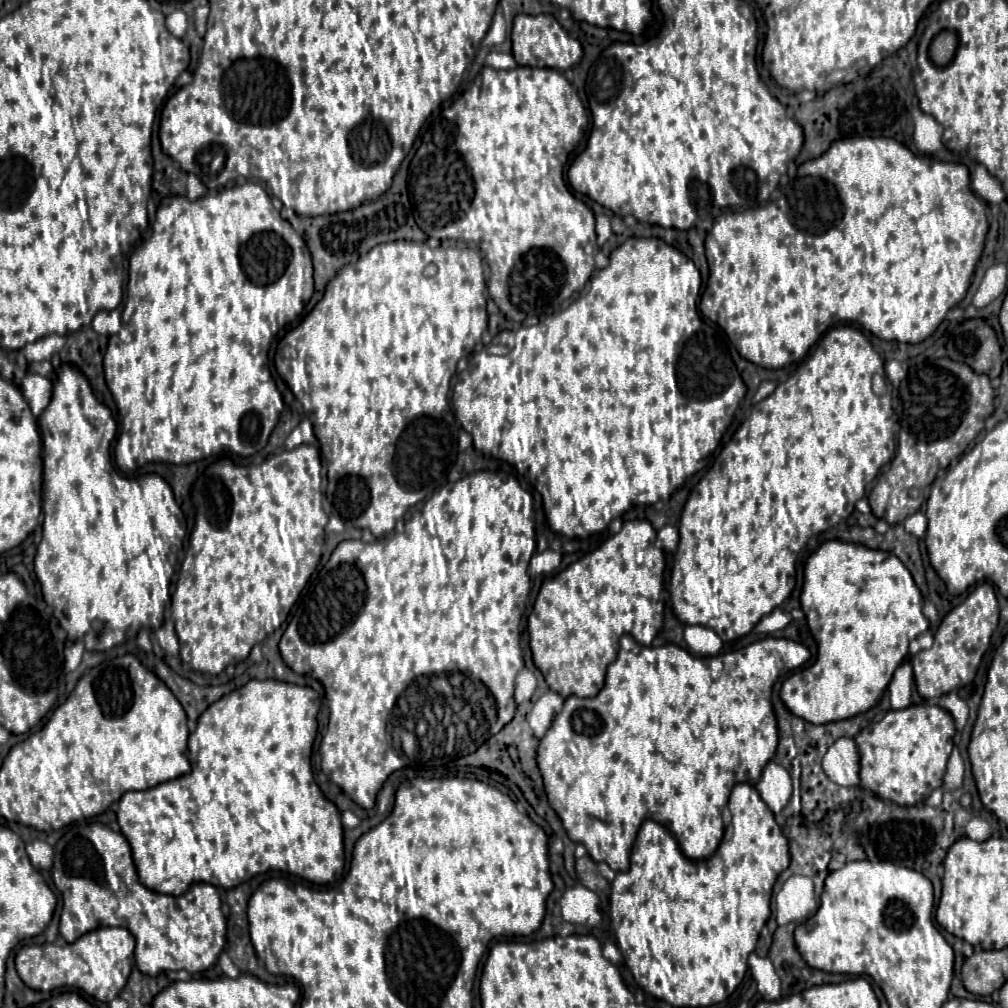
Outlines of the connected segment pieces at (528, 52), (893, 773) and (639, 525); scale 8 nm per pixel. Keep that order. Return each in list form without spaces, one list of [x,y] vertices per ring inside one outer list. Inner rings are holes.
[[[516,15],[514,27],[512,27],[512,55],[518,65],[526,67],[552,67],[558,71],[566,71],[576,67],[582,59],[582,45],[572,39],[560,23],[552,15]]]
[[[912,705],[900,711],[888,711],[882,721],[866,727],[864,731],[860,731],[858,737],[854,737],[860,753],[860,787],[870,789],[880,799],[892,801],[902,807],[912,807],[928,799],[934,789],[942,787],[946,763],[954,747],[954,733],[956,729],[952,715],[936,705]]]
[[[626,521],[622,525],[622,529],[612,535],[608,541],[604,541],[596,551],[592,551],[590,555],[582,557],[580,561],[572,563],[568,569],[564,569],[562,573],[546,579],[542,583],[542,589],[538,593],[538,599],[534,603],[534,609],[528,617],[528,633],[530,633],[530,649],[532,649],[532,659],[534,659],[534,665],[536,669],[540,669],[540,673],[544,675],[548,687],[552,691],[556,691],[558,695],[562,695],[564,699],[576,695],[576,697],[596,697],[598,691],[602,689],[604,685],[604,675],[606,675],[606,667],[616,659],[616,647],[618,647],[618,641],[622,635],[632,635],[640,645],[652,645],[652,639],[656,637],[656,633],[662,629],[662,621],[664,621],[664,607],[662,607],[662,601],[660,601],[660,591],[662,591],[662,575],[664,575],[664,553],[662,549],[658,549],[656,545],[656,531],[652,529],[652,525],[648,521]]]

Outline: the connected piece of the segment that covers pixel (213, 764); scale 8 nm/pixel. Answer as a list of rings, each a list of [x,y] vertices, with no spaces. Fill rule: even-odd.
[[[274,679],[250,681],[242,689],[236,689],[230,695],[222,697],[220,701],[212,703],[200,715],[198,727],[190,735],[190,741],[188,741],[192,771],[188,775],[174,779],[174,781],[160,783],[148,791],[124,793],[122,799],[118,801],[118,813],[116,813],[118,825],[122,829],[122,835],[128,839],[128,843],[132,847],[132,857],[134,857],[140,881],[148,889],[152,889],[156,893],[164,893],[164,895],[184,895],[194,883],[208,883],[218,889],[232,889],[232,887],[238,887],[242,883],[250,881],[252,877],[256,877],[260,873],[268,873],[268,871],[290,873],[290,875],[296,875],[296,877],[310,881],[314,885],[340,883],[344,877],[344,843],[342,843],[344,829],[342,829],[342,821],[340,821],[340,811],[336,809],[336,805],[332,801],[328,801],[320,793],[318,785],[314,783],[312,769],[310,769],[312,743],[316,737],[316,729],[318,729],[318,723],[316,723],[318,711],[320,711],[320,697],[314,689],[298,687],[298,685],[290,685],[290,683],[282,683],[282,681],[274,681]]]

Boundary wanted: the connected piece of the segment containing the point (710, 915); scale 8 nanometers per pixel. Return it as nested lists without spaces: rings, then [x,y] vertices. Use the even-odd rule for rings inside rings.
[[[738,783],[734,789],[732,789],[732,795],[730,795],[730,803],[728,803],[728,809],[732,813],[732,823],[726,827],[726,835],[720,843],[720,847],[716,849],[716,853],[710,857],[710,859],[704,859],[704,861],[690,861],[678,847],[676,839],[672,837],[672,833],[658,825],[656,821],[652,819],[646,819],[638,831],[638,837],[636,837],[636,843],[634,843],[634,849],[632,849],[632,855],[630,855],[630,869],[626,873],[618,873],[616,879],[612,881],[612,893],[610,893],[610,923],[612,923],[612,929],[614,929],[614,935],[616,935],[616,945],[620,949],[622,945],[622,957],[628,965],[628,969],[632,971],[634,975],[634,981],[650,995],[674,1005],[674,1007],[708,1007],[708,1005],[714,1005],[714,1003],[722,1003],[724,999],[728,999],[734,989],[740,985],[740,981],[744,979],[746,971],[748,971],[748,957],[750,953],[756,949],[756,943],[758,943],[758,935],[764,927],[764,923],[768,921],[770,917],[770,899],[772,899],[772,887],[778,879],[778,875],[788,867],[790,863],[790,855],[788,855],[788,839],[784,837],[784,833],[780,831],[772,811],[768,809],[768,805],[760,799],[758,791],[754,785],[750,783]]]

